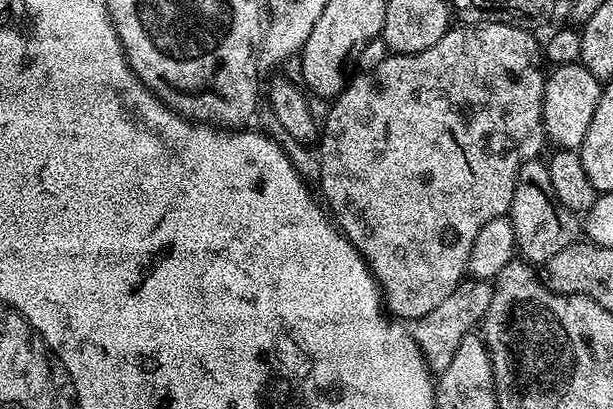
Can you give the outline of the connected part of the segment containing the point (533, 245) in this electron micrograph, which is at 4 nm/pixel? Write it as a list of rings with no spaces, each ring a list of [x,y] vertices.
[[[527,159],[519,166],[509,216],[515,227],[515,244],[518,252],[531,263],[551,261],[553,255],[576,244],[578,237],[575,236],[581,233],[580,218],[571,213],[569,207],[561,203],[561,199],[557,199],[557,191],[553,191],[547,163],[543,159]]]

